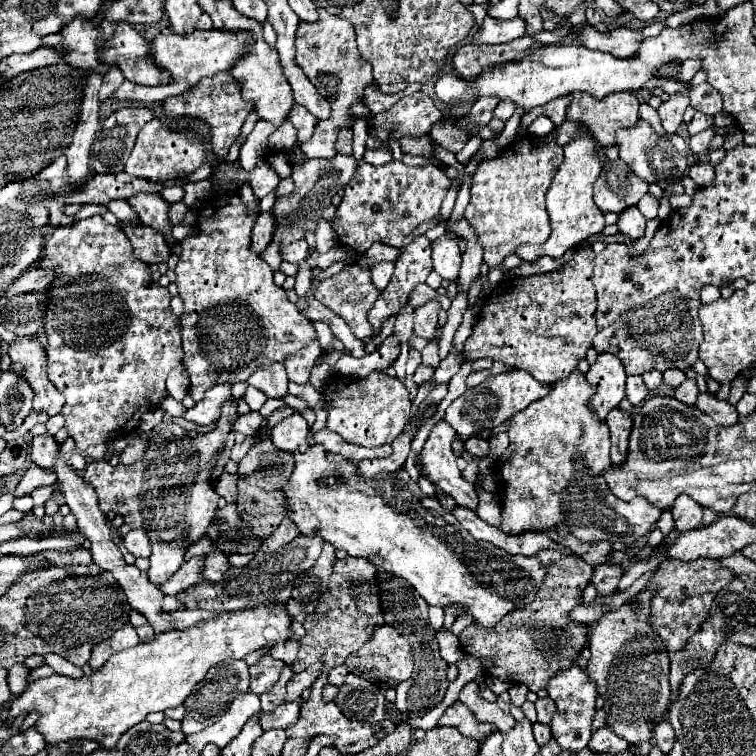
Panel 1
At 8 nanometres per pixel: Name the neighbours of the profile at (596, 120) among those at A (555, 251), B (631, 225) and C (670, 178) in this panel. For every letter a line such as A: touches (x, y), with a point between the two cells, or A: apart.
A: touches (595, 137)
B: apart
C: touches (623, 128)

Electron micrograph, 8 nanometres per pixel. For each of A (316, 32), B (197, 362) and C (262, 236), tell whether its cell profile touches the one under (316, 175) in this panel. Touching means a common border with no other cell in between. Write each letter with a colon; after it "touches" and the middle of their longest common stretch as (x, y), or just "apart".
A: touches (322, 157)
B: touches (266, 262)
C: touches (274, 231)

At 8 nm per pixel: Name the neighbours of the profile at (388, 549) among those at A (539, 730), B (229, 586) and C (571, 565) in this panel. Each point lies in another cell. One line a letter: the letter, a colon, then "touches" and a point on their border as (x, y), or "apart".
A: apart
B: touches (312, 535)
C: touches (521, 606)

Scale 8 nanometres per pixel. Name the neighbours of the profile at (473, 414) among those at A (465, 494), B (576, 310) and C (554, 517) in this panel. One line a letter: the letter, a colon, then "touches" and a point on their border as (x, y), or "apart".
A: touches (451, 426)
B: touches (533, 376)
C: touches (532, 402)

